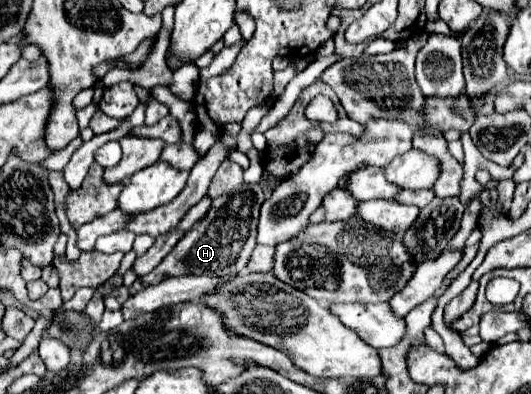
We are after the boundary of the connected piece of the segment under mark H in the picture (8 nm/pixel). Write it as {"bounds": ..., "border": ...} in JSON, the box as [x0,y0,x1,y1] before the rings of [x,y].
{"bounds":[143,184,263,286],"border":[[[243,184],[237,194],[223,194],[211,202],[205,218],[195,222],[195,226],[177,242],[171,254],[147,276],[143,276],[145,286],[159,284],[165,276],[183,276],[183,274],[211,274],[211,276],[229,276],[239,274],[255,248],[259,208],[263,204],[263,188],[259,184]]]}

